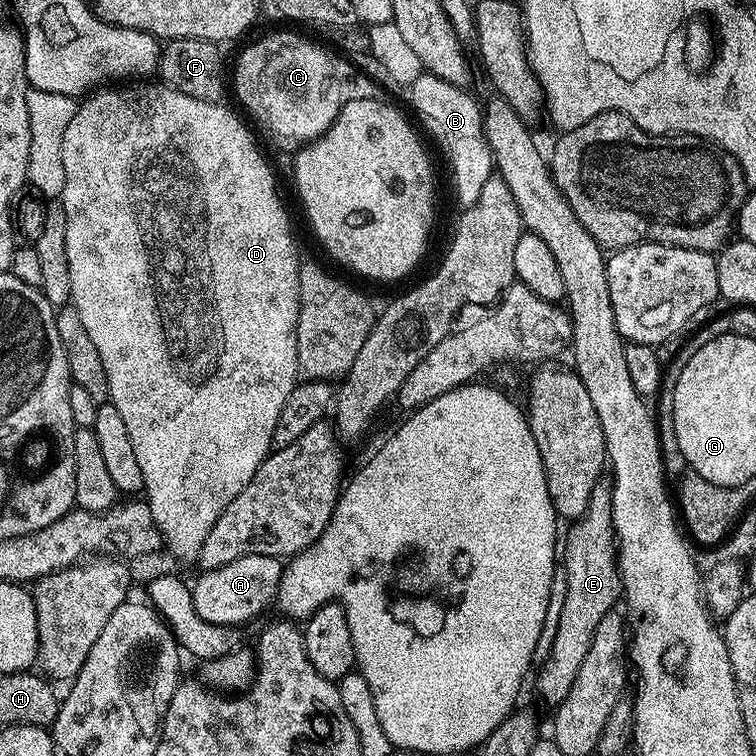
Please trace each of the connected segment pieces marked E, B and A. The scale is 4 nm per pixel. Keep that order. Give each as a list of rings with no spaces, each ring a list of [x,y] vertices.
[[[597,482],[592,487],[588,507],[579,517],[567,525],[568,533],[562,536],[562,570],[566,574],[566,602],[562,602],[562,618],[558,622],[558,634],[554,634],[554,646],[548,661],[539,669],[540,690],[555,706],[563,702],[586,650],[598,630],[598,622],[617,607],[622,585],[622,569],[618,563],[618,539],[612,524],[612,489]]]
[[[421,71],[410,82],[412,104],[420,115],[428,132],[440,143],[448,164],[452,167],[452,184],[456,187],[456,196],[461,205],[472,204],[482,186],[493,177],[494,159],[492,147],[484,133],[484,112],[476,105],[471,91],[454,86],[432,72]]]
[[[262,554],[234,558],[226,566],[201,571],[196,585],[193,583],[190,588],[194,610],[206,622],[244,626],[275,599],[281,571],[282,564],[277,557]]]

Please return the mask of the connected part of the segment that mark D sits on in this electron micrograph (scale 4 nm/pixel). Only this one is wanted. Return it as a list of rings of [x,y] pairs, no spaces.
[[[140,82],[137,88],[132,86],[104,86],[93,91],[76,109],[74,118],[70,118],[70,126],[66,126],[66,138],[62,138],[62,170],[66,170],[66,186],[62,203],[66,214],[66,262],[70,268],[70,301],[71,307],[76,309],[78,318],[82,318],[82,326],[86,326],[86,334],[90,334],[94,341],[94,347],[102,358],[102,366],[106,366],[106,382],[108,383],[108,399],[118,410],[126,430],[130,434],[130,442],[134,446],[134,455],[138,461],[138,467],[142,469],[142,482],[144,483],[143,495],[152,523],[160,531],[163,547],[168,547],[168,552],[176,560],[195,561],[202,550],[202,542],[206,542],[206,534],[218,522],[222,510],[246,490],[246,486],[254,478],[254,474],[260,468],[260,463],[273,451],[272,439],[274,438],[274,426],[278,422],[278,414],[282,414],[282,406],[286,406],[286,398],[290,398],[290,390],[294,390],[300,376],[298,366],[298,346],[296,345],[296,327],[298,326],[298,314],[300,313],[300,291],[298,290],[298,274],[302,257],[296,249],[296,240],[292,237],[292,224],[288,221],[288,212],[280,201],[280,192],[276,189],[278,183],[277,173],[273,165],[260,153],[252,132],[227,108],[227,103],[215,100],[203,100],[194,98],[190,94],[182,94],[177,88],[169,88],[163,82]]]

